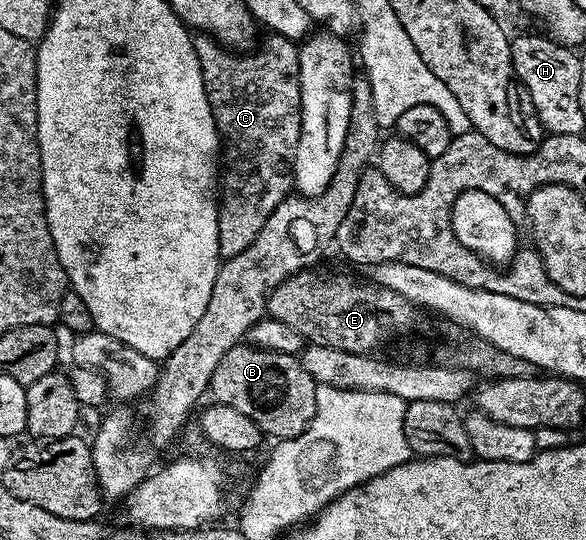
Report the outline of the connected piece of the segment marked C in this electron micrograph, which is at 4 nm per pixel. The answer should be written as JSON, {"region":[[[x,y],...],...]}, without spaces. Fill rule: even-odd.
{"region":[[[200,34],[195,37],[198,62],[202,66],[202,78],[206,86],[206,98],[210,102],[210,110],[214,114],[214,122],[220,132],[222,183],[218,188],[218,203],[220,206],[218,210],[218,250],[221,257],[224,258],[234,254],[242,254],[242,250],[246,250],[246,246],[250,246],[250,242],[254,242],[254,238],[258,238],[258,230],[262,230],[262,226],[266,226],[266,218],[270,218],[270,214],[274,214],[276,207],[288,197],[294,188],[292,163],[296,157],[298,138],[300,137],[300,49],[297,41],[287,40],[285,36],[272,34],[267,38],[269,40],[264,45],[261,43],[255,50],[249,51],[247,54],[237,54],[235,51],[225,48],[215,36]]]}

